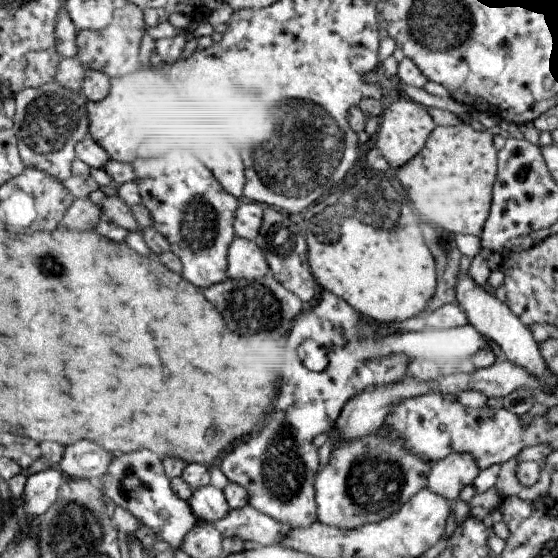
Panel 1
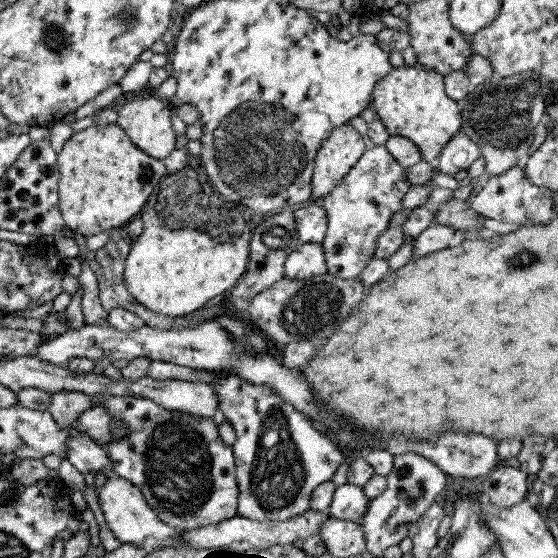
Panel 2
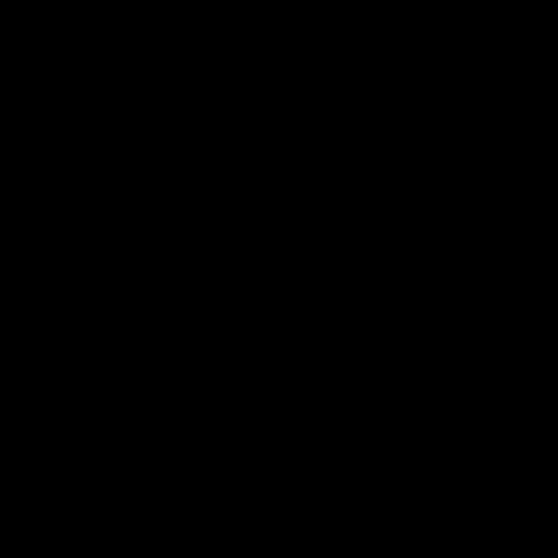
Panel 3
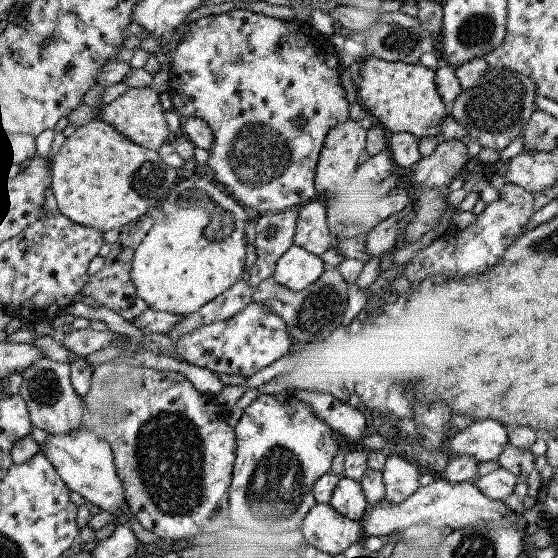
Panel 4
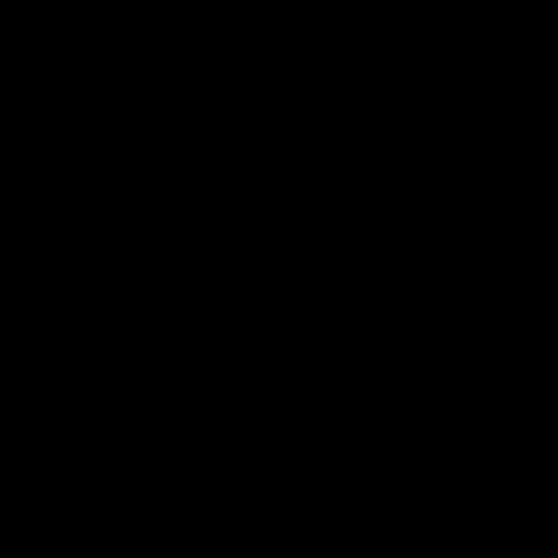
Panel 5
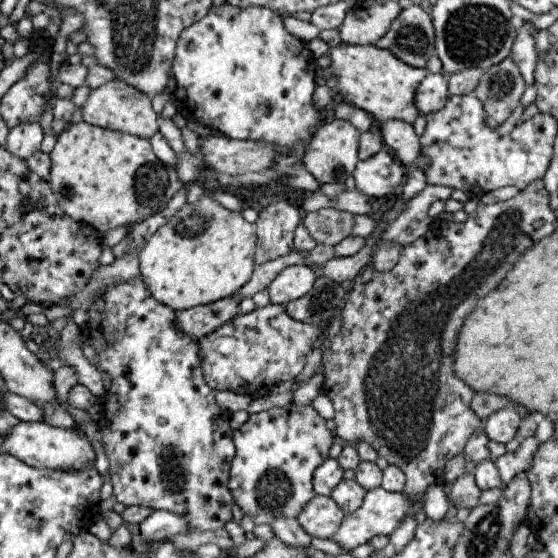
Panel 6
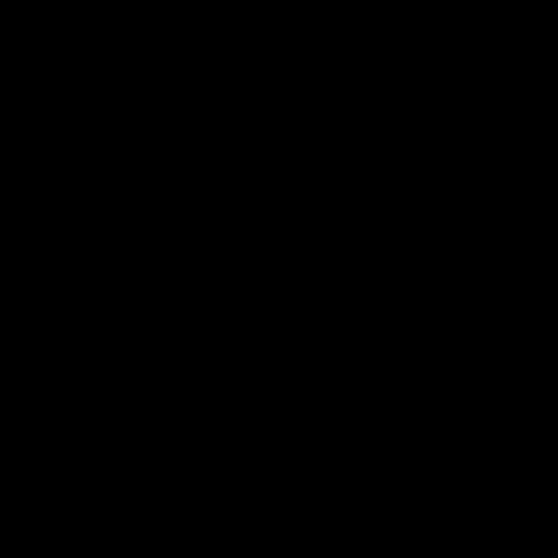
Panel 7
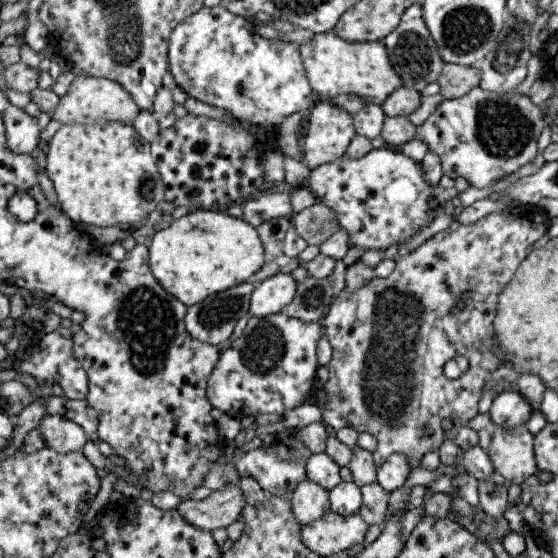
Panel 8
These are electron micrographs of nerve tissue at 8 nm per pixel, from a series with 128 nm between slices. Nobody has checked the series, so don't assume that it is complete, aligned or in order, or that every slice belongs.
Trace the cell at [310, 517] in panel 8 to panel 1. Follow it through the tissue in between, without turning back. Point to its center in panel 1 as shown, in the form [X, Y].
[205, 544]

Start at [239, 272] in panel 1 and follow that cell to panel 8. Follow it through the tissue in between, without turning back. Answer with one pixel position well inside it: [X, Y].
[269, 297]

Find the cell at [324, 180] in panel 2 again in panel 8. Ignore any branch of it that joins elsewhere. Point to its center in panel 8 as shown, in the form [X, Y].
[330, 130]

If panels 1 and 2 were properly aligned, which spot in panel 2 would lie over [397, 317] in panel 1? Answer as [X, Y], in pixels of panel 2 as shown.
[160, 317]

